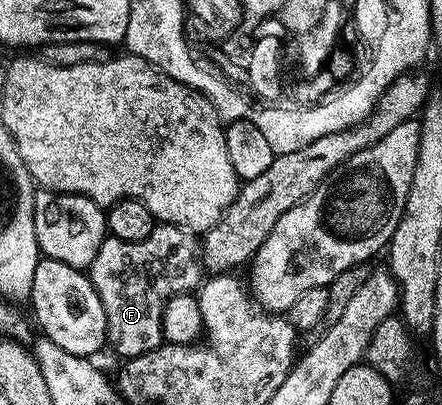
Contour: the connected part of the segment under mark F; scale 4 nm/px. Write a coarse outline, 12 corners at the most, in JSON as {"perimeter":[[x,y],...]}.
{"perimeter":[[155,225],[108,237],[88,274],[123,360],[161,347],[162,314],[204,282],[200,243]]}

